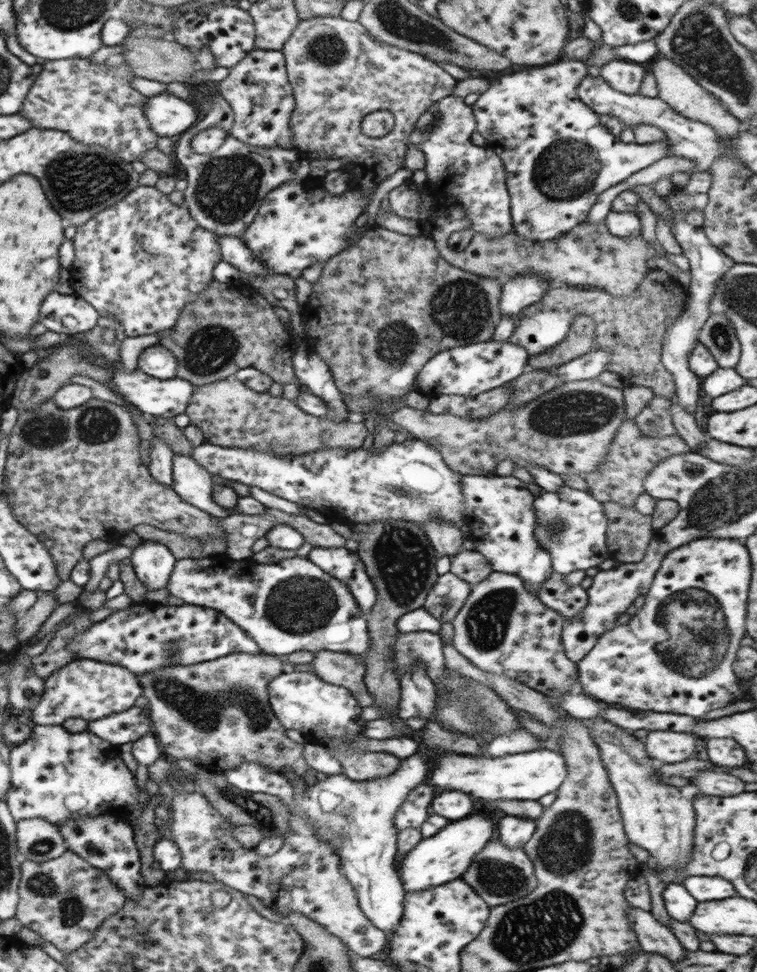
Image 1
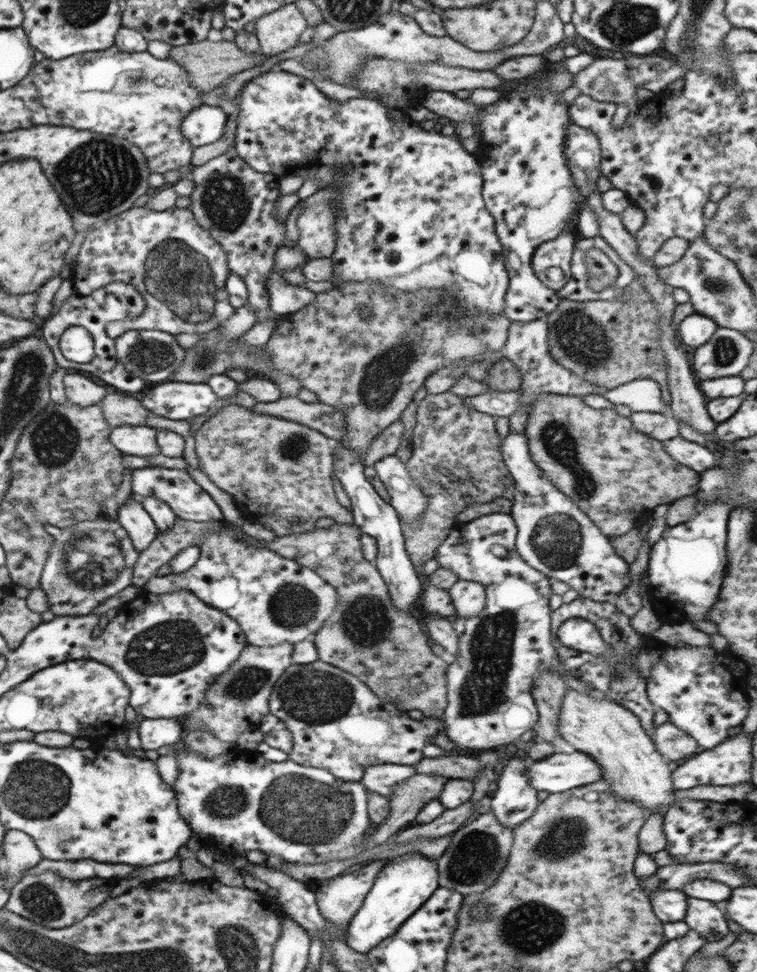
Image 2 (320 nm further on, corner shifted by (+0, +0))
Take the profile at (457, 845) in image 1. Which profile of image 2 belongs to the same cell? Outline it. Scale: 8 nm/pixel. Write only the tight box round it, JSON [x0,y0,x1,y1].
[345,853,440,954]

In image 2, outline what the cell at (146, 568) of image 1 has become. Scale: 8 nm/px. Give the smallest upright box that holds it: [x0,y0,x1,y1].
[117,497,159,552]

